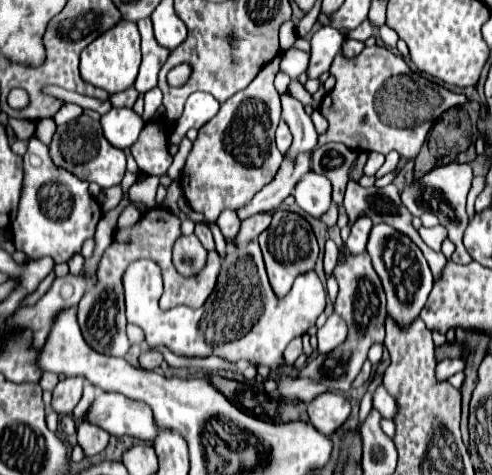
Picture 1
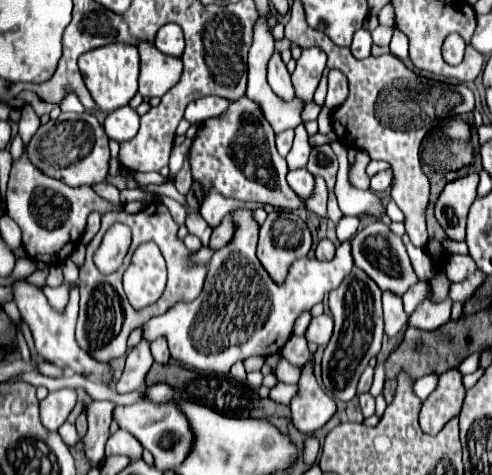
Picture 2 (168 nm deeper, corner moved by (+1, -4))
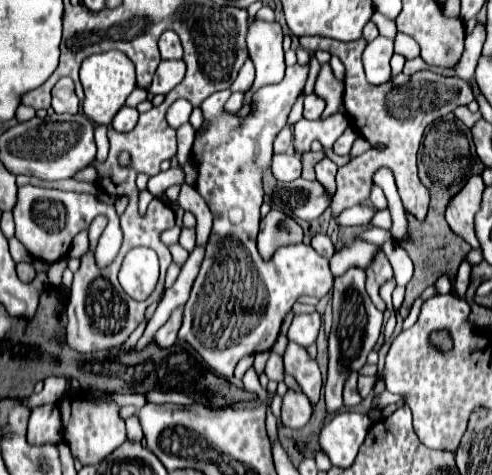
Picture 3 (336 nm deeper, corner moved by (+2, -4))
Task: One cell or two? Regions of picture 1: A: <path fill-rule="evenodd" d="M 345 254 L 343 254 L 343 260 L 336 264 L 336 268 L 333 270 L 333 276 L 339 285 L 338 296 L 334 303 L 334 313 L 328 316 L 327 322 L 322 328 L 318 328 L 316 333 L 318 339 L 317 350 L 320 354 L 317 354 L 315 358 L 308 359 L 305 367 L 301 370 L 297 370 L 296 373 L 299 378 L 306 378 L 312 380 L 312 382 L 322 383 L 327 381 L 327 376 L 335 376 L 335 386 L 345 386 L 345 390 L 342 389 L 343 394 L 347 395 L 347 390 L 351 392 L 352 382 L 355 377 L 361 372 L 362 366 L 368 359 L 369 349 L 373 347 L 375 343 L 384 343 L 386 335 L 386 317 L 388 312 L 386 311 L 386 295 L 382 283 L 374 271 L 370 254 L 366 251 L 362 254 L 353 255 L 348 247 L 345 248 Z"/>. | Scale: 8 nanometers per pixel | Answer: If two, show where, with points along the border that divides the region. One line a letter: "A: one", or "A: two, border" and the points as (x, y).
A: two, border (334, 313), (346, 324), (347, 335), (345, 340), (331, 351), (320, 353)

